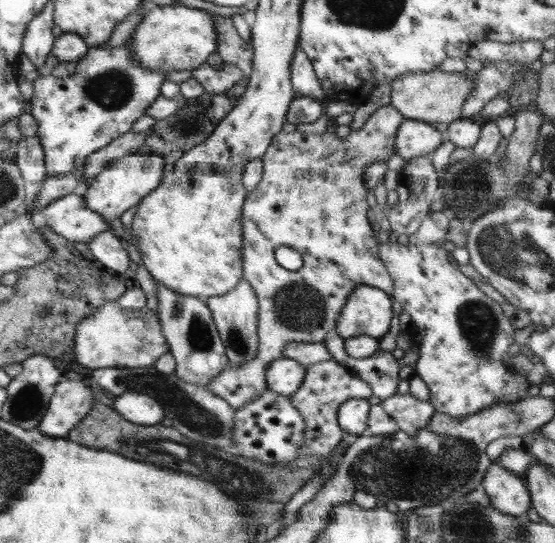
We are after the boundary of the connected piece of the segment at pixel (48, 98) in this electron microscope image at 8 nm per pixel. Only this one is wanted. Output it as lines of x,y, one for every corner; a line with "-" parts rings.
131,43
117,46
108,45
89,47
87,53
76,62
75,74
69,77
40,76
33,81
35,91
30,99
32,110
30,115
37,121
36,137
44,150
45,165
48,176
63,175
73,170
84,168
86,159
95,151
109,146
115,139
129,134
131,125
145,116
147,107
155,103
161,94
161,86
166,81
167,72
153,72
141,67
134,61
134,52

